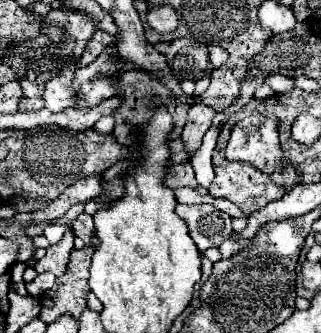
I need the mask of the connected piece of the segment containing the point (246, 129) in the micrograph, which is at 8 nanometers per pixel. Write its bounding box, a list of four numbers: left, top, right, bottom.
[226,114,300,191]

